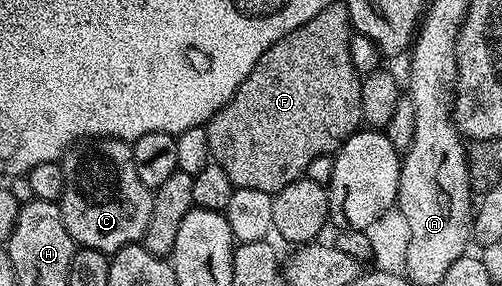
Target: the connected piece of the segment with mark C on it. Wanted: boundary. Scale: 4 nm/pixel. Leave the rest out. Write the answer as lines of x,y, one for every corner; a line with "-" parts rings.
89,137
74,143
61,156
59,162
63,169
63,193
59,206
63,225
73,238
74,244
112,253
120,247
128,247
131,243
141,243
144,240
147,221
151,221
153,191
143,185
143,181
139,181
139,173
135,170
133,160
133,148
126,140

